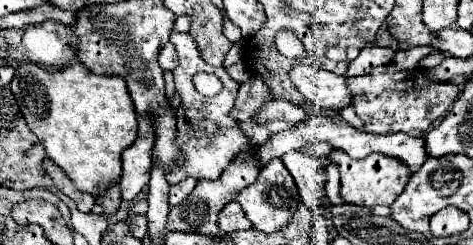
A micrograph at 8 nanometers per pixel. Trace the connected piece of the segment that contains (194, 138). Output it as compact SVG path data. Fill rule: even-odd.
M171 33L171 43L177 49L179 55L179 65L175 67L173 75L175 75L175 87L181 95L181 105L175 111L177 115L177 137L175 143L179 147L179 151L183 153L183 165L173 167L167 173L167 181L169 185L183 181L185 177L195 177L195 179L217 179L223 169L231 163L231 159L249 147L249 143L245 141L245 135L239 131L237 121L233 121L229 117L229 111L235 103L237 91L239 91L239 83L235 83L229 73L225 69L217 69L213 65L207 65L205 61L201 61L199 57L199 49L195 49L195 41L191 41L189 33ZM205 71L205 73L215 73L221 81L223 81L223 91L219 91L215 97L203 97L195 91L193 87L193 75Z

